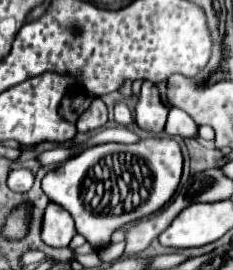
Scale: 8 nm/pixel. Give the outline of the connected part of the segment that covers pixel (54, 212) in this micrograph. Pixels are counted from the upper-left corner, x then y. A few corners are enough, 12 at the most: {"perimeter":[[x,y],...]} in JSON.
{"perimeter":[[49,202],[41,240],[53,248],[69,246],[75,236],[71,214]]}

